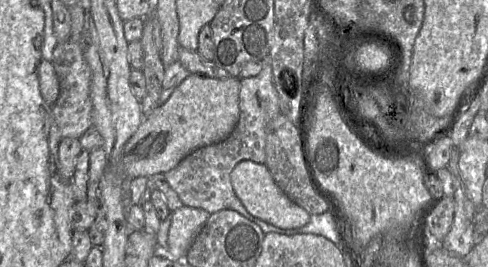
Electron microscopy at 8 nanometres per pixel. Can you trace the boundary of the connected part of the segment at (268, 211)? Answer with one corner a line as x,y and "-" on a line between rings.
242,160
232,170
230,179
235,195
254,217
281,229
301,228
310,221
311,215
279,188
265,164

